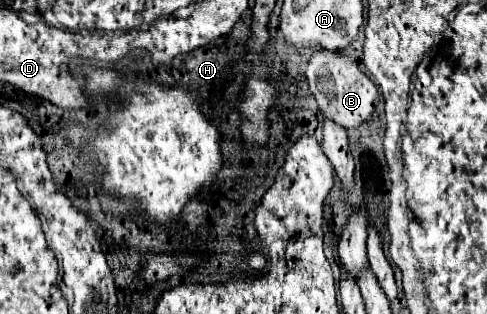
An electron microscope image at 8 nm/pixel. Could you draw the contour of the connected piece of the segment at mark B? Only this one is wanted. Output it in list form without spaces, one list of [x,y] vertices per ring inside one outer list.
[[[316,49],[306,65],[306,81],[310,85],[312,95],[318,101],[318,107],[324,117],[342,123],[344,129],[354,129],[364,123],[376,109],[378,103],[378,89],[376,85],[360,71],[358,61],[354,61],[344,51],[328,51]]]

